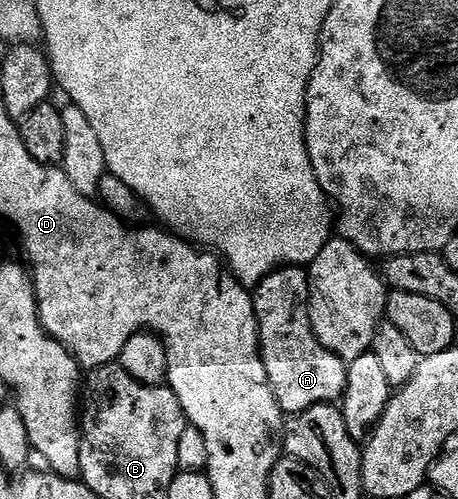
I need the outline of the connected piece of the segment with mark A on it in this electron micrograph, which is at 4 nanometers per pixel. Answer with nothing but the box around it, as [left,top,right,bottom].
[252,267,349,415]

